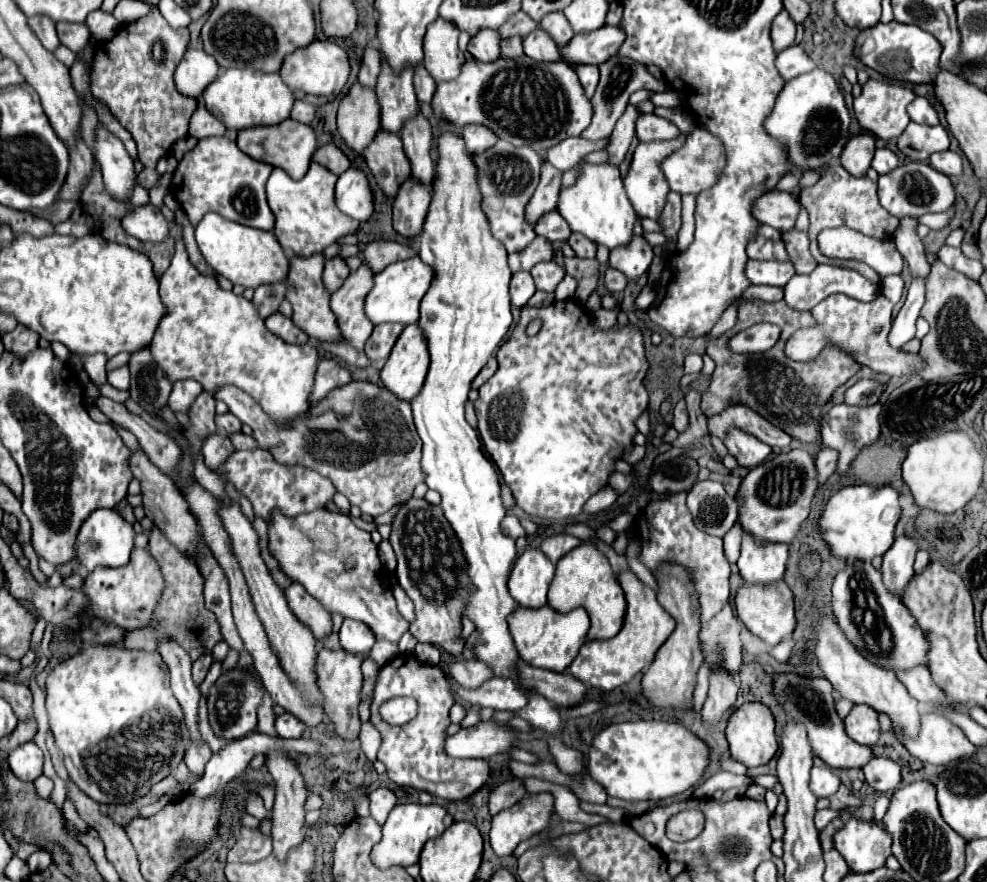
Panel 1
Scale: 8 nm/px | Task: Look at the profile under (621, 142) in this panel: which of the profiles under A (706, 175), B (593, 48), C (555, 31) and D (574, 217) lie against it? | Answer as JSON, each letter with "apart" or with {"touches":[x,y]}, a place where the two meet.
{"A":"apart","B":"apart","C":"apart","D":{"touches":[611,165]}}

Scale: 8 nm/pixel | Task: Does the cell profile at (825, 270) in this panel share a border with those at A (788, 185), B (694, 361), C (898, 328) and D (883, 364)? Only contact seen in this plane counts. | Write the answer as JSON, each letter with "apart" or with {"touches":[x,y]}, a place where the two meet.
{"A":"apart","B":"apart","C":"apart","D":{"touches":[845,295]}}

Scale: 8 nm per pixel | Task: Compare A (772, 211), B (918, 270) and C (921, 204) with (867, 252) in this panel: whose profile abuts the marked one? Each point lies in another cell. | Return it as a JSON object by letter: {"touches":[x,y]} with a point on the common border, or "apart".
{"A":"apart","B":{"touches":[897,250]},"C":"apart"}

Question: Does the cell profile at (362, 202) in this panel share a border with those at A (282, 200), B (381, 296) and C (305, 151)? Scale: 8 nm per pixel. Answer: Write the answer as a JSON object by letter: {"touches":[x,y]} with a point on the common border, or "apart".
{"A":{"touches":[338,207]},"B":"apart","C":"apart"}

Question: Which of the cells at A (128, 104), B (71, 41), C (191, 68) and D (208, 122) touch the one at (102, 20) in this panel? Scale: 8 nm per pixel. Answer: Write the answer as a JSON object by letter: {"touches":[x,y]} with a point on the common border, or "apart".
{"A":{"touches":[111,38]},"B":{"touches":[88,28]},"C":"apart","D":"apart"}

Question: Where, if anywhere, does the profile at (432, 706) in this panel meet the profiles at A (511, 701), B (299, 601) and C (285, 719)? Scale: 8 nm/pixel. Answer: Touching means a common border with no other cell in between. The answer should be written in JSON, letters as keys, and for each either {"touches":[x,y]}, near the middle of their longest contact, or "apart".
{"A":{"touches":[453,692]},"B":"apart","C":"apart"}

